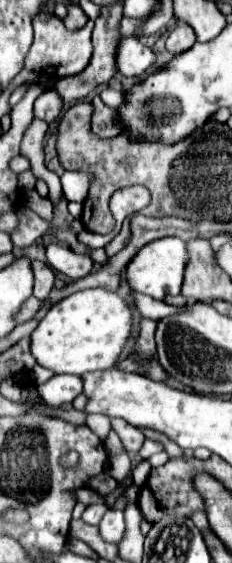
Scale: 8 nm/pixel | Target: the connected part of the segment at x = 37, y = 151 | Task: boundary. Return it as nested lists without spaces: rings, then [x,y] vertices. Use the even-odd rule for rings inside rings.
[[[34,119],[32,125],[28,127],[26,135],[24,135],[24,141],[22,141],[22,155],[30,159],[32,173],[38,179],[46,181],[46,185],[50,187],[48,197],[56,205],[56,203],[60,203],[64,199],[64,195],[62,195],[62,189],[60,189],[60,177],[56,173],[48,171],[46,165],[44,165],[44,145],[42,145],[42,141],[44,141],[46,131],[48,131],[48,125],[44,121],[40,121],[40,119]]]

